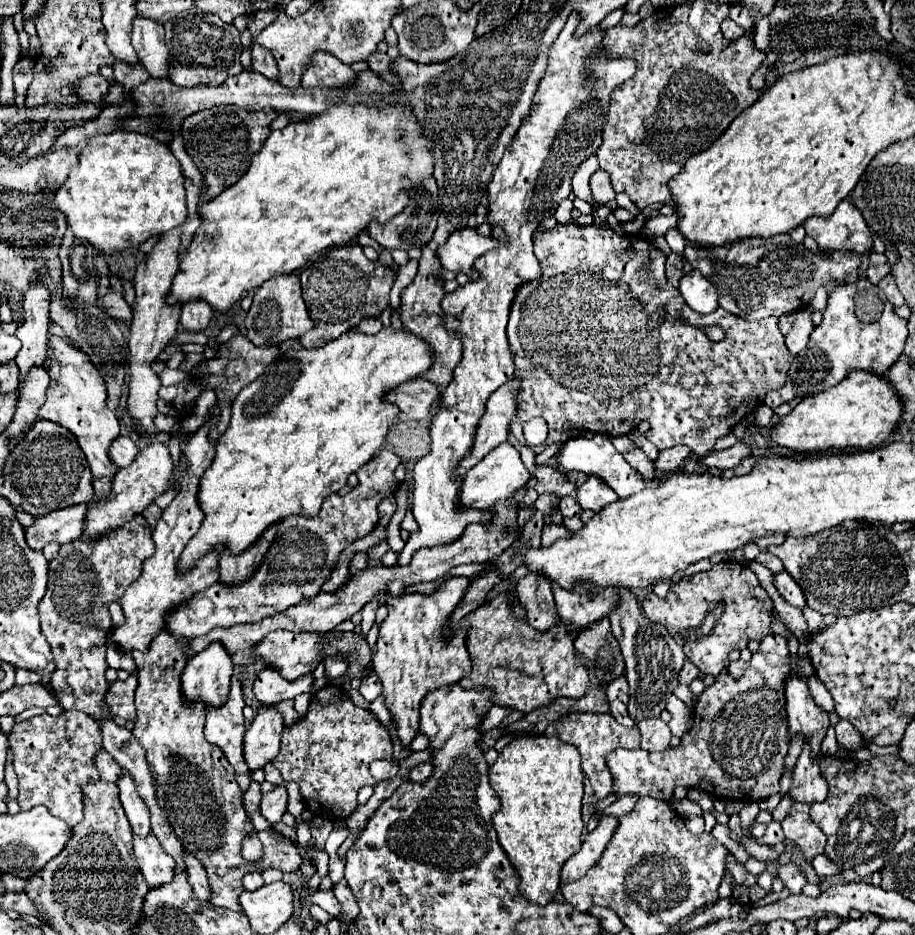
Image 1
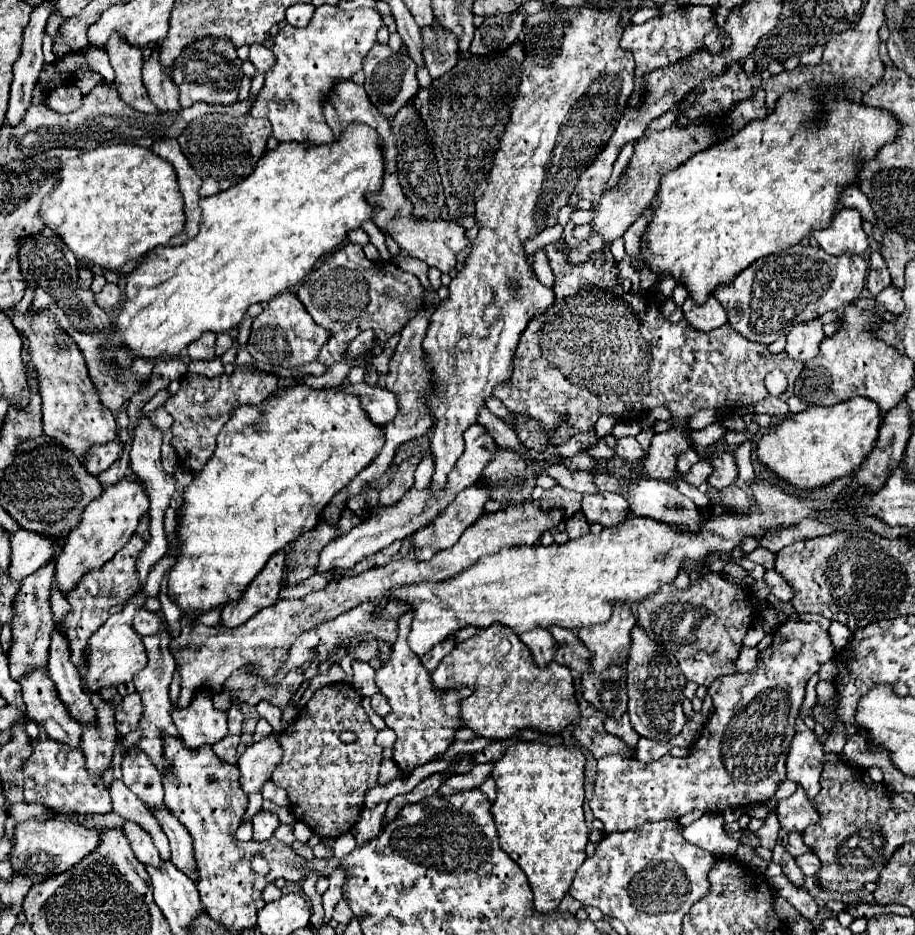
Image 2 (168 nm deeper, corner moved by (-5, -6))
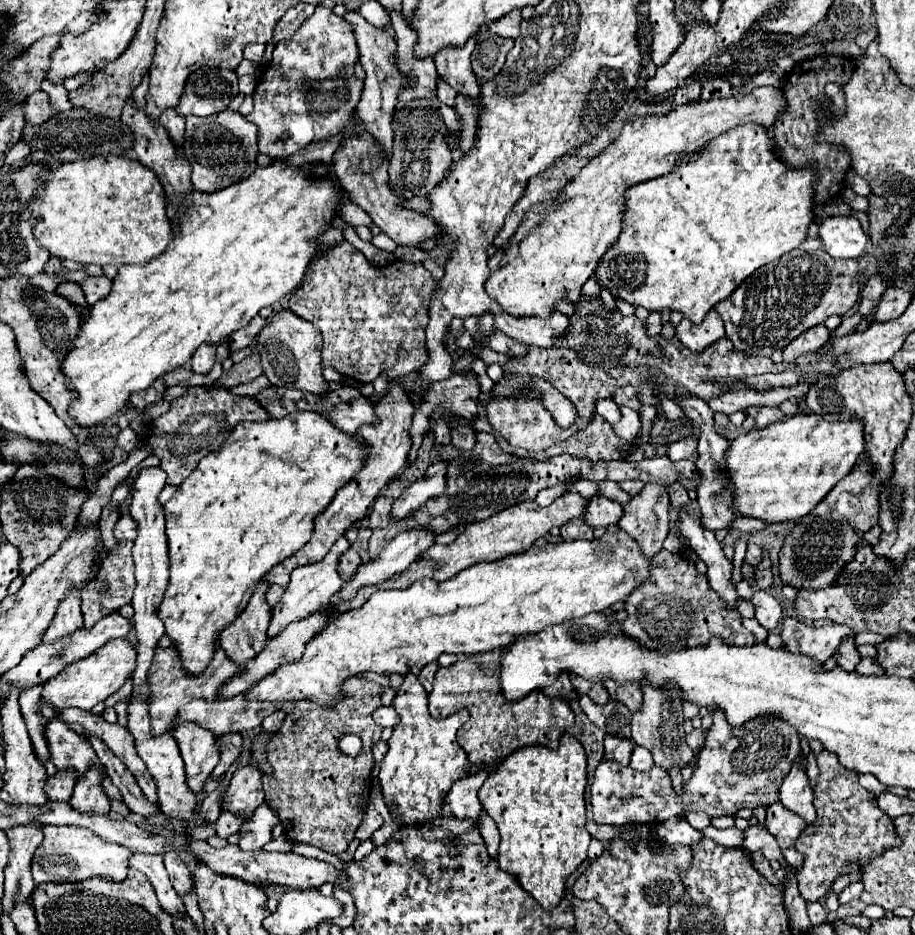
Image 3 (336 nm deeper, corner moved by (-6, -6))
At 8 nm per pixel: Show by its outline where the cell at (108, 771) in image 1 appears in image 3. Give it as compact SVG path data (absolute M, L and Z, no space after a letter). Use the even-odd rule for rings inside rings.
M167 851L167 855L163 855L163 861L165 861L167 873L171 877L171 883L173 883L175 891L179 895L185 895L191 889L191 885L193 885L193 879L189 875L187 865L181 861L181 857L179 857L177 851Z

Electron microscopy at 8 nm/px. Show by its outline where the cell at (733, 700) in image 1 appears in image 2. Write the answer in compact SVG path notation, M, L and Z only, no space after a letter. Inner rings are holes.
M784 621L774 631L770 647L760 653L754 675L724 675L710 683L714 711L688 757L664 755L654 763L638 763L622 755L598 759L590 809L604 823L604 833L628 831L648 821L680 819L694 809L724 813L728 807L766 803L786 779L786 755L804 687L830 659L832 639L820 623Z

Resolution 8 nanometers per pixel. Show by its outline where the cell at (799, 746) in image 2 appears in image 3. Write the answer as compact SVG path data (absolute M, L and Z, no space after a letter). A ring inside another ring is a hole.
M805 753L795 759L795 767L789 771L787 779L781 785L781 803L801 815L807 823L815 821L815 807L813 807L813 789L807 777L807 757Z

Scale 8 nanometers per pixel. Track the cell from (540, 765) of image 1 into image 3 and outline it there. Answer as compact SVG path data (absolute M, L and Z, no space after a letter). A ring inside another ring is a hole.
M565 733L557 749L531 745L513 751L479 789L479 801L501 833L499 867L515 875L545 911L559 905L567 879L587 857L591 835L585 829L585 785L585 751L573 735Z

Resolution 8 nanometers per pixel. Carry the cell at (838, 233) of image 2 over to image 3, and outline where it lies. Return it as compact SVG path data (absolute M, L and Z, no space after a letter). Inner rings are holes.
M853 215L827 217L819 227L819 237L833 259L857 259L867 245L867 235Z

